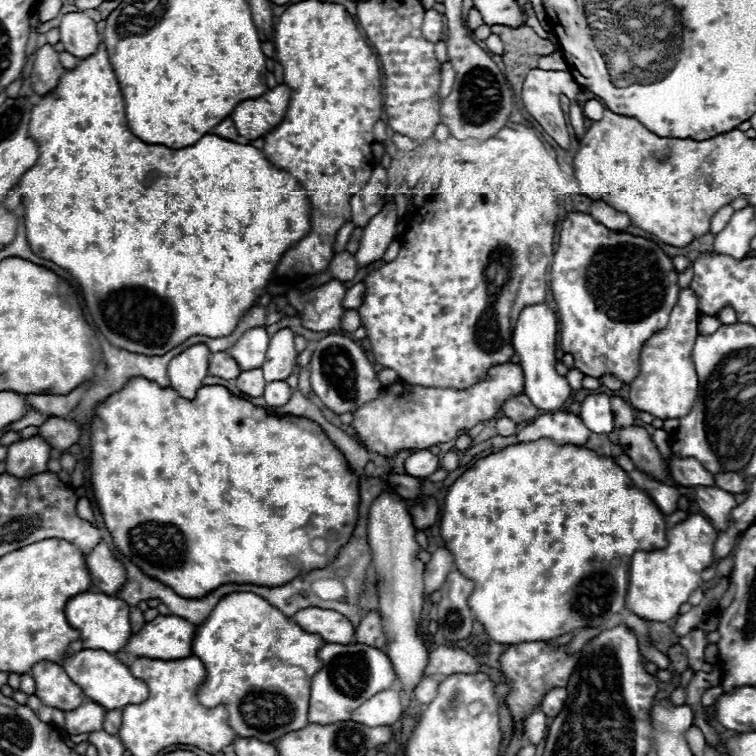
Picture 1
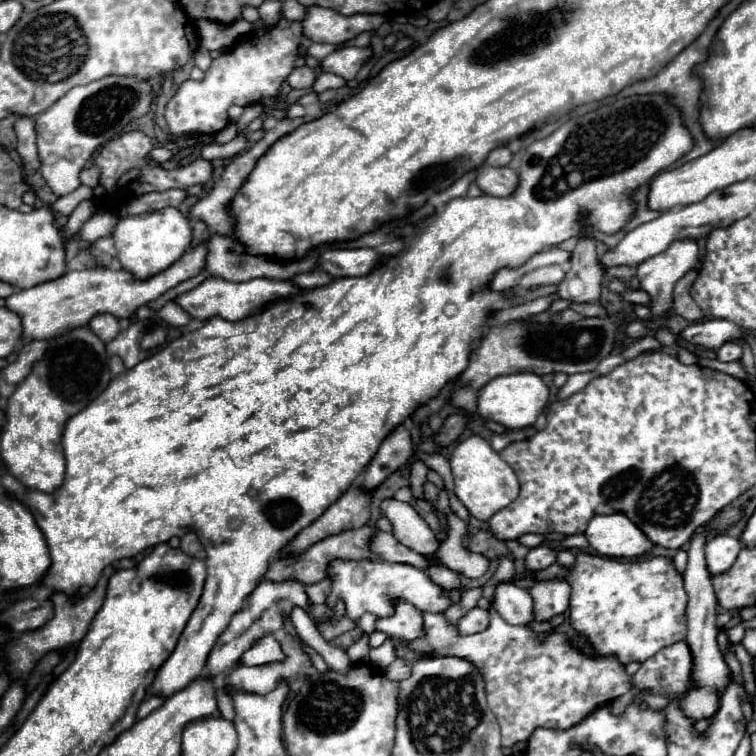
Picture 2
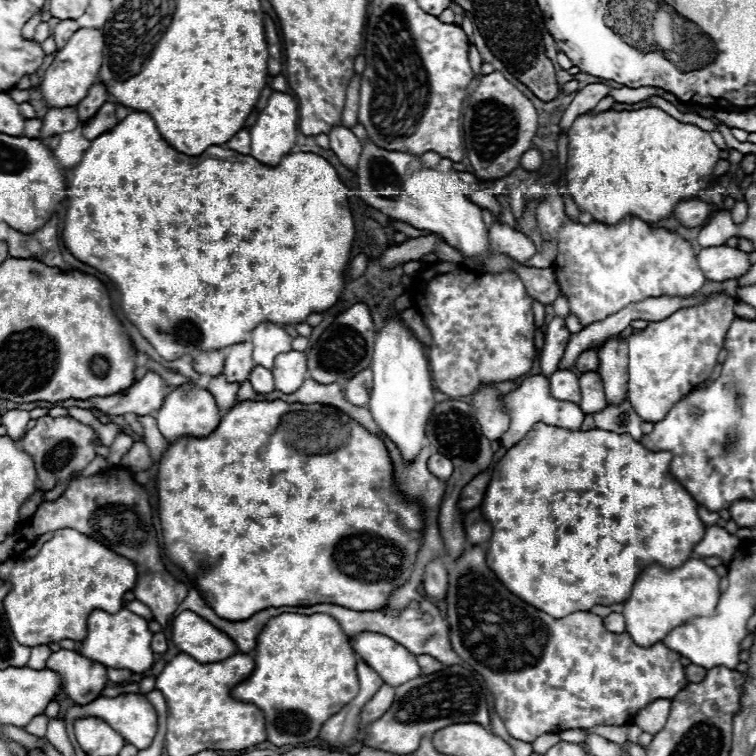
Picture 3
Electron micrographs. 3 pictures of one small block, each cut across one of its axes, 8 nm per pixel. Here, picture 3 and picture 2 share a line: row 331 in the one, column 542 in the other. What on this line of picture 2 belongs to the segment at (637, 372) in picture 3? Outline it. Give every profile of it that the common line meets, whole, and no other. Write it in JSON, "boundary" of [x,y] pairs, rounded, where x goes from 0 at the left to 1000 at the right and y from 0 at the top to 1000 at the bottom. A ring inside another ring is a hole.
{"boundary":[[[648,807],[648,828],[646,833],[624,841],[608,841],[603,839],[603,828],[593,825],[587,812],[561,812],[561,831],[563,841],[553,844],[550,849],[540,849],[548,860],[574,865],[574,868],[611,868],[630,878],[643,902],[643,921],[648,939],[659,950],[659,958],[664,960],[664,987],[677,989],[685,981],[696,981],[701,971],[709,963],[728,963],[728,966],[751,966],[762,958],[767,958],[780,942],[786,942],[791,934],[810,929],[812,923],[828,918],[836,905],[833,894],[828,892],[825,881],[815,876],[812,870],[778,870],[762,860],[754,857],[751,844],[738,836],[728,836],[720,841],[712,841],[709,836],[698,833],[696,828],[675,828],[667,823],[653,807]]]}

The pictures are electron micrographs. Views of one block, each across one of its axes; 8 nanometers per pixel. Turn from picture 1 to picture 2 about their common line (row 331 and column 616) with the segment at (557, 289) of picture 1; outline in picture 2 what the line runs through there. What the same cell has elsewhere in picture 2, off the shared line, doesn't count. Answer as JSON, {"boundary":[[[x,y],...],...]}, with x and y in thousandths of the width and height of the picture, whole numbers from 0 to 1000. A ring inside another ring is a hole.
{"boundary":[[[765,730],[759,746],[751,749],[751,759],[735,767],[746,767],[757,778],[754,828],[775,841],[783,860],[796,870],[812,870],[820,878],[852,876],[878,854],[907,844],[907,780],[902,772],[902,759],[894,754],[892,741],[884,735],[862,735],[836,743]]]}

